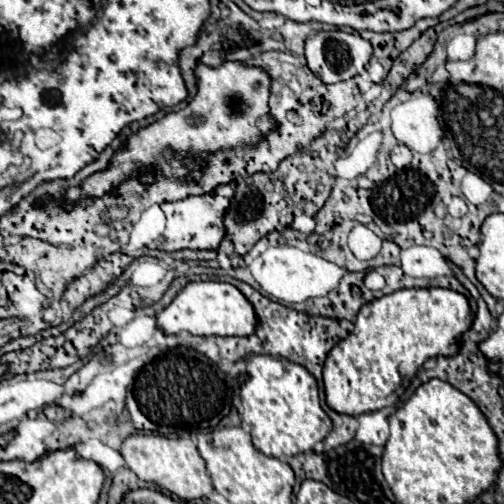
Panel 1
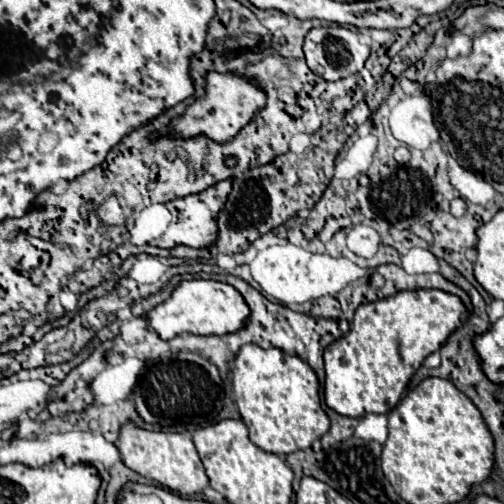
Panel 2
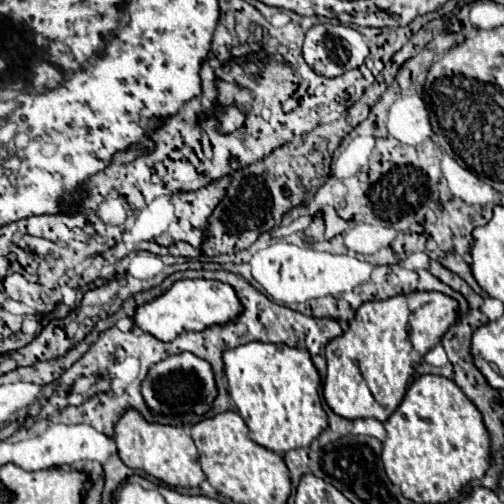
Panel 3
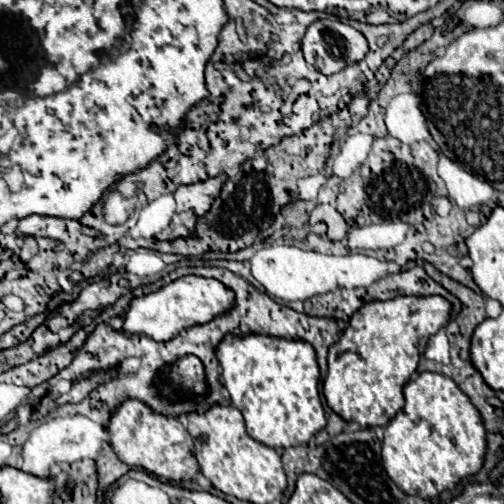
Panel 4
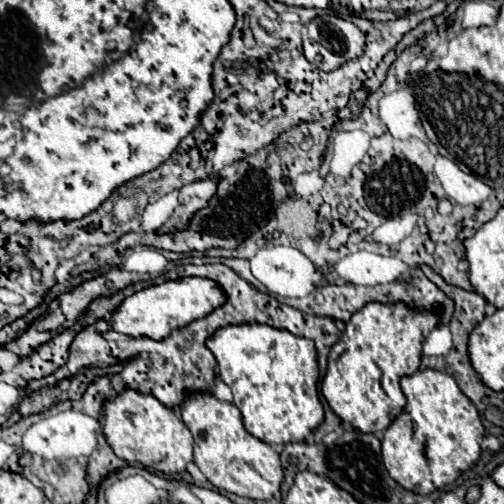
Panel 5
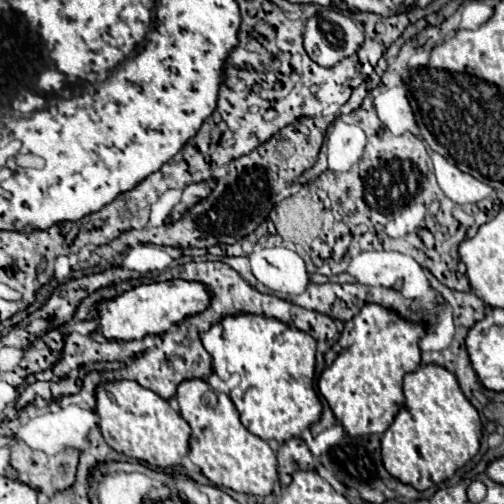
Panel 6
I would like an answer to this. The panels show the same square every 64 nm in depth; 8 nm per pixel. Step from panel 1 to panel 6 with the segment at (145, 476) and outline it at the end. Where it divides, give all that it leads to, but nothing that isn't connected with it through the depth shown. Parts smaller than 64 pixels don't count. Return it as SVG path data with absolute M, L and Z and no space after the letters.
M130 380L106 382L98 386L96 400L96 414L100 416L102 436L106 444L112 446L116 452L158 468L174 468L182 464L182 458L188 454L190 448L190 426L170 406L170 402Z

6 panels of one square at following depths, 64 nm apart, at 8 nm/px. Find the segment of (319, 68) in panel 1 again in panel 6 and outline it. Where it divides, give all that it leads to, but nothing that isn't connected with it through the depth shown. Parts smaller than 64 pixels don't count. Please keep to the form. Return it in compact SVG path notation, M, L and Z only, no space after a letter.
M322 8L306 22L304 48L306 54L320 66L332 68L340 60L358 52L364 42L362 28L344 14Z

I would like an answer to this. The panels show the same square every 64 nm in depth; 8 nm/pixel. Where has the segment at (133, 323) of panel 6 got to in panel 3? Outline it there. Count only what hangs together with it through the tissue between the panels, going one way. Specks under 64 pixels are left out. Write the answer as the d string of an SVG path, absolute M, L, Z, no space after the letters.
M178 280L164 296L154 298L152 302L140 306L136 310L134 322L136 326L150 332L158 340L170 342L178 334L182 334L182 330L200 332L204 328L210 328L212 324L228 324L236 320L236 316L240 316L242 312L244 306L230 284L218 280Z

